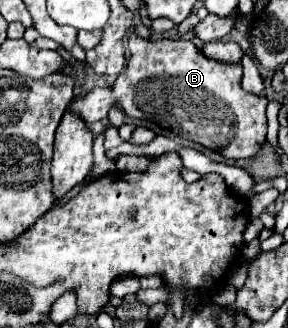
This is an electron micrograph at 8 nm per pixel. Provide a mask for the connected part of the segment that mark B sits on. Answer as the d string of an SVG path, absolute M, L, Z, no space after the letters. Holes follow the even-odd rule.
M132 34L128 38L128 50L130 50L128 64L120 72L120 76L116 78L114 84L110 84L108 88L94 88L82 100L72 102L72 110L76 114L80 114L86 124L104 120L108 116L108 110L112 106L120 104L124 108L126 116L138 118L138 120L148 120L148 122L154 120L156 124L172 130L174 134L194 140L210 150L216 150L216 146L218 146L220 152L224 154L224 158L238 160L238 158L256 156L260 152L260 148L266 142L266 130L268 130L268 124L266 124L268 100L266 100L266 96L250 94L240 86L240 82L242 82L242 64L240 62L224 64L218 60L210 60L202 54L202 50L198 50L186 38L180 38L180 40L162 38L156 42L148 42L148 40L142 40L136 34ZM216 138L220 138L220 140L224 138L230 142L216 144Z

